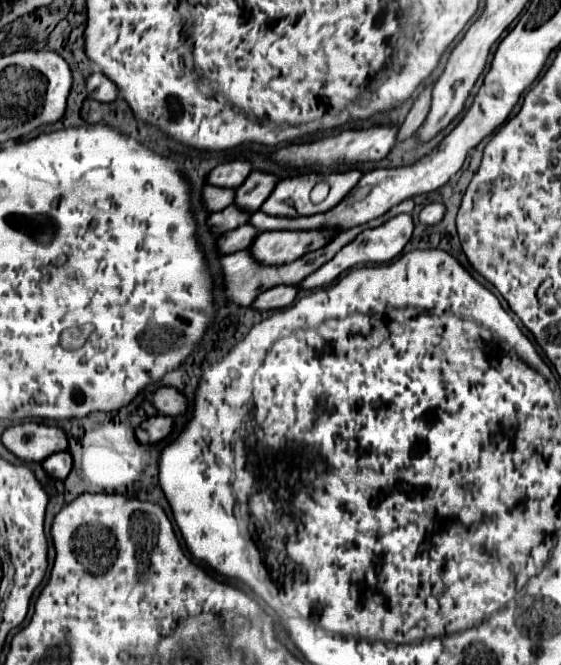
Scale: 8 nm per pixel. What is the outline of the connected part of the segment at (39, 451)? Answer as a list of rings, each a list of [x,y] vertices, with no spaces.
[[[35,421],[7,427],[1,441],[19,459],[37,463],[47,459],[51,453],[67,449],[67,435],[63,429]]]

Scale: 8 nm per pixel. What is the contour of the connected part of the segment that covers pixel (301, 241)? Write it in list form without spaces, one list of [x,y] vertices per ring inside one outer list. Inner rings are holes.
[[[263,231],[249,251],[257,263],[283,265],[311,253],[331,241],[333,231]]]

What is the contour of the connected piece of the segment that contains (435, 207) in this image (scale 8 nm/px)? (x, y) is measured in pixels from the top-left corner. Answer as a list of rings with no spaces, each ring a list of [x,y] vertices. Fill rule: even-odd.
[[[429,203],[427,207],[421,209],[419,221],[425,223],[425,225],[435,225],[443,219],[443,215],[445,215],[445,205],[443,203]]]

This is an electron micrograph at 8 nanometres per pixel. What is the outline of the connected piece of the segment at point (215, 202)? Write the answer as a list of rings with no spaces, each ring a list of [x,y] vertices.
[[[205,185],[203,191],[201,191],[201,203],[205,205],[205,209],[209,213],[229,207],[233,203],[233,197],[235,197],[235,189],[223,189],[223,187]]]

